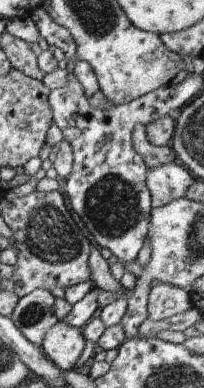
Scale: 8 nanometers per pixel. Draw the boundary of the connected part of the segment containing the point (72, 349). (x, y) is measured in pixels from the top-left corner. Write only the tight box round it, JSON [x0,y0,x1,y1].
[42,321,86,371]

